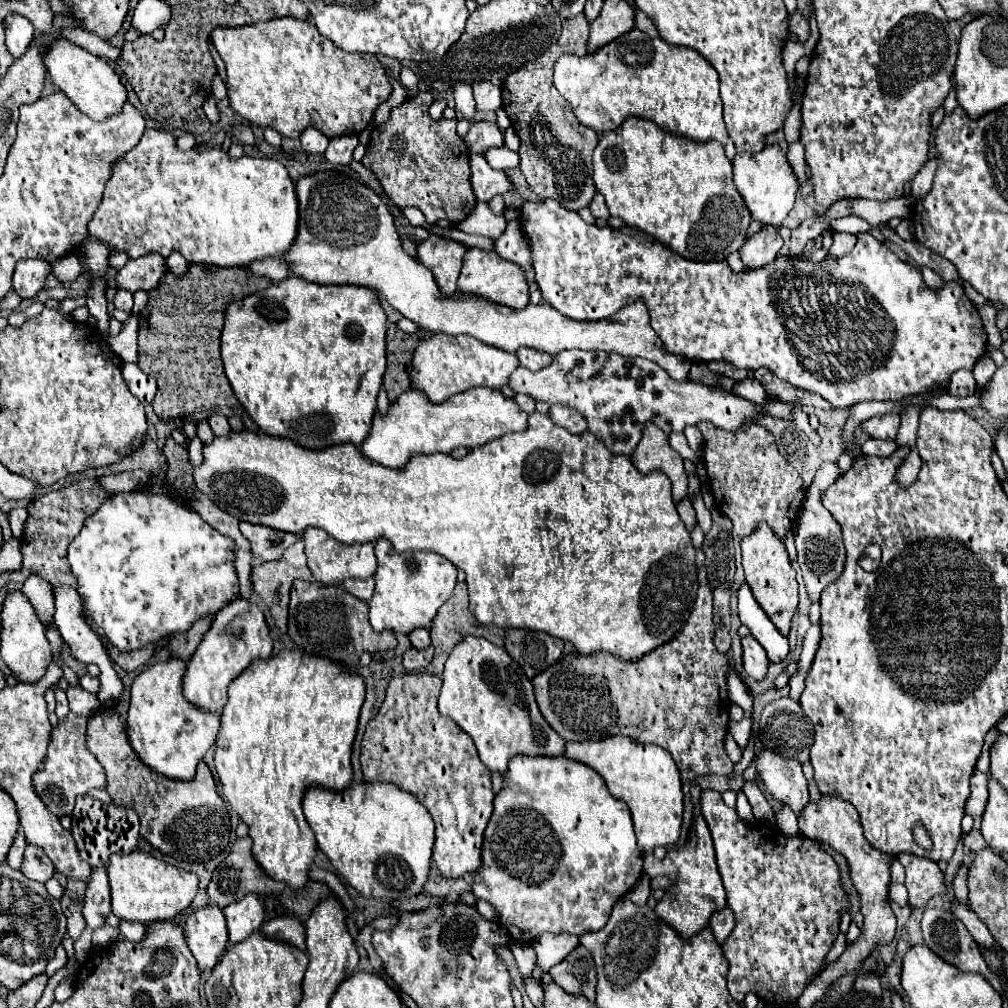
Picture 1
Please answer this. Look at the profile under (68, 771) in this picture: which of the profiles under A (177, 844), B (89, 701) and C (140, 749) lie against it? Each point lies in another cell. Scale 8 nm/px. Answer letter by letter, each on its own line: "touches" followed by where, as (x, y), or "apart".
A: touches (94, 754)
B: touches (79, 714)
C: apart

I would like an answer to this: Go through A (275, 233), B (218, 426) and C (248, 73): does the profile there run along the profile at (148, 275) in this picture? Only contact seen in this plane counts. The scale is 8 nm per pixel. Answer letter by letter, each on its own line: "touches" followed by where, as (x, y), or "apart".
A: touches (149, 252)
B: apart
C: apart

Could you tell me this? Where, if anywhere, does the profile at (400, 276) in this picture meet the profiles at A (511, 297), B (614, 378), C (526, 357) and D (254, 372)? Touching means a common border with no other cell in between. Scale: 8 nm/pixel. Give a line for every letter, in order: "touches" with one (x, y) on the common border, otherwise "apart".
A: touches (493, 302)
B: touches (626, 356)
C: touches (535, 349)
D: touches (337, 284)

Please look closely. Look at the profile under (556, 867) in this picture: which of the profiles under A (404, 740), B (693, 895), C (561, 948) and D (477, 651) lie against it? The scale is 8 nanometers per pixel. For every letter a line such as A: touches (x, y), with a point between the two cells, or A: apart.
A: touches (483, 835)
B: touches (642, 865)
C: touches (555, 933)
D: touches (530, 756)

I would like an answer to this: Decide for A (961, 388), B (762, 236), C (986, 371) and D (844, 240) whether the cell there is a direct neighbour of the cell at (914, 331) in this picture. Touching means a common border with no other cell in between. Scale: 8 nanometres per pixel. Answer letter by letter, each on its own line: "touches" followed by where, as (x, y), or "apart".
A: touches (955, 372)
B: touches (765, 264)
C: touches (977, 361)
D: touches (845, 254)

